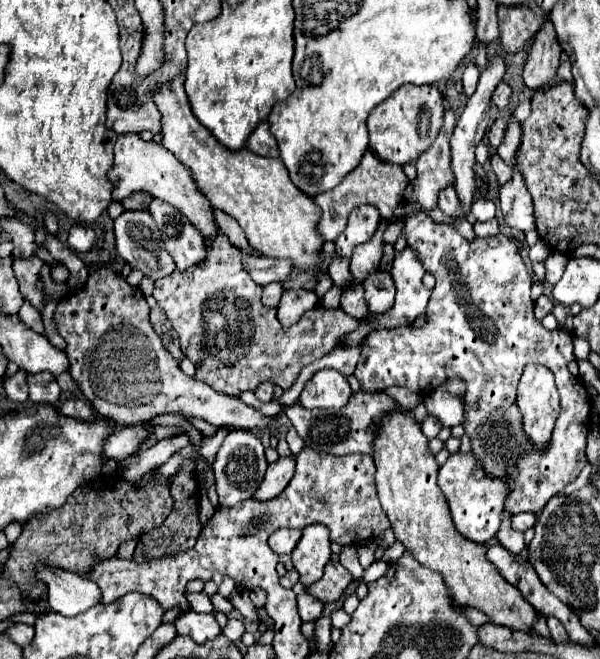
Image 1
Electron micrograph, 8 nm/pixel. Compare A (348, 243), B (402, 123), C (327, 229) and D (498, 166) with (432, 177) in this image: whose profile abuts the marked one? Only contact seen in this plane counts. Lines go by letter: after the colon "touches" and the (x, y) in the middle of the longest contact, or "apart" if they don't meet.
A: apart
B: touches (436, 136)
C: touches (405, 190)
D: apart

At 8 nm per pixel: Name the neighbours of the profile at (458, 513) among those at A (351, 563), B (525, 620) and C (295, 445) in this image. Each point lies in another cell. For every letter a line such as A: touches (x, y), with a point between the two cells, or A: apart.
A: apart
B: touches (451, 515)
C: apart

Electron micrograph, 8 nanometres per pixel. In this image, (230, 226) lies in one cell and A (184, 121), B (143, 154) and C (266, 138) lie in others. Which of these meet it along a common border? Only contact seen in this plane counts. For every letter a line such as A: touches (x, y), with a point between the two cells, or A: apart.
A: touches (240, 227)
B: touches (216, 220)
C: apart

